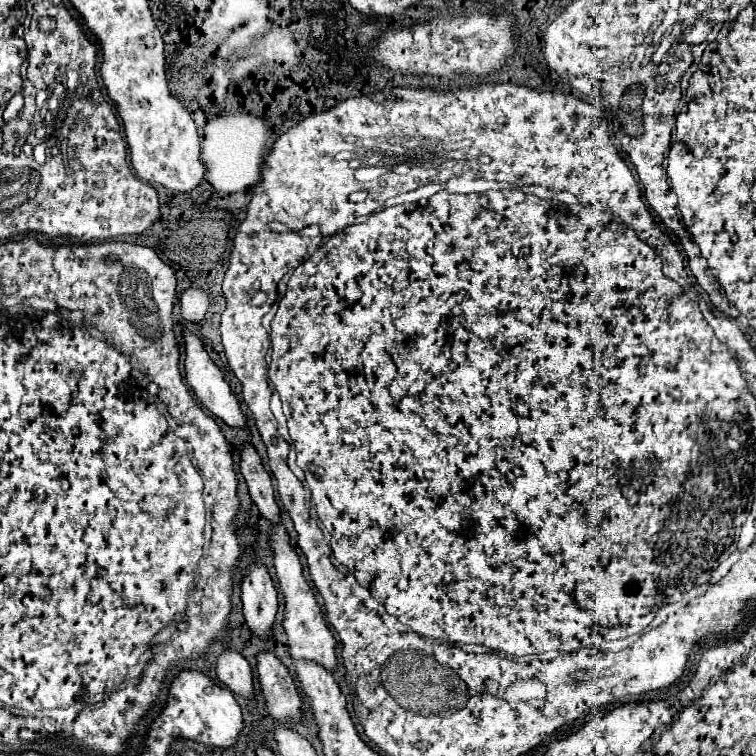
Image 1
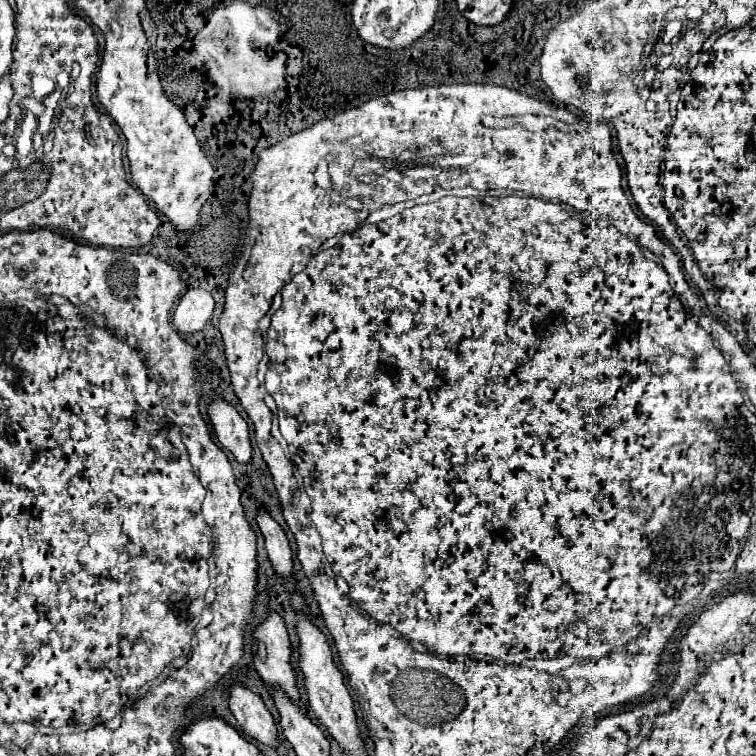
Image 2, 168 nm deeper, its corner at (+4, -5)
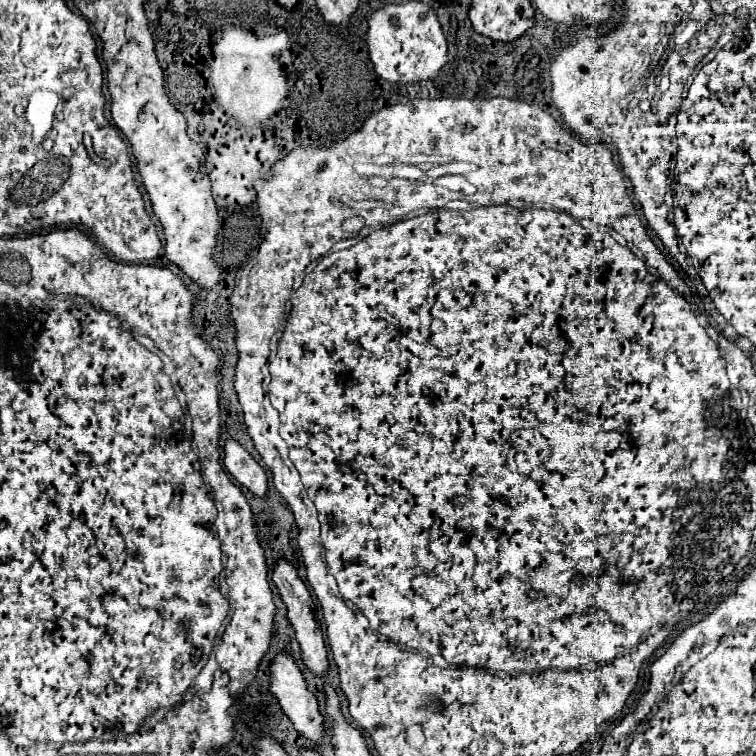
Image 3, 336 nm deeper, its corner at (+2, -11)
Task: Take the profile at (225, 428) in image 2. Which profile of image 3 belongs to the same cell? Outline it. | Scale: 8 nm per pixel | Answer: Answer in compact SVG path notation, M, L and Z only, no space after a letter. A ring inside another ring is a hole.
M232 439L226 441L224 453L226 453L224 465L226 465L228 473L256 497L266 497L268 477L266 477L264 469L254 461L254 457L240 443L236 443Z

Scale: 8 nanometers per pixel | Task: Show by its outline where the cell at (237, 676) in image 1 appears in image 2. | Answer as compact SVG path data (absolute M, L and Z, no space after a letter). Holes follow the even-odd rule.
M234 681L228 691L230 691L230 701L228 701L230 711L236 717L238 725L246 731L246 735L258 739L264 745L278 747L276 725L274 725L272 715L266 709L262 697L252 693L240 681Z

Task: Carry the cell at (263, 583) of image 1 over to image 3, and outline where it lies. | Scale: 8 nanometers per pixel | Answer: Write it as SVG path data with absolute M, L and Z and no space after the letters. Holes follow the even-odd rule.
M276 655L274 663L270 665L270 673L272 673L272 679L270 679L270 691L272 695L280 701L282 705L282 711L290 717L294 729L306 737L308 741L312 741L316 747L322 745L322 739L324 739L324 717L320 715L318 711L318 701L314 697L314 693L310 693L306 689L306 681L300 673L300 669L296 667L294 659L290 655Z

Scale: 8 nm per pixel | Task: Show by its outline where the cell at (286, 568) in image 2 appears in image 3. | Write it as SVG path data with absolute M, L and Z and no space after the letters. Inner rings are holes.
M282 559L276 563L276 569L272 573L272 581L278 587L278 593L280 593L282 601L284 601L284 605L288 607L288 621L290 621L290 625L296 631L296 639L300 643L302 661L304 661L306 669L312 671L314 675L324 677L328 673L330 661L328 661L328 653L326 653L326 647L324 647L324 639L322 639L320 625L316 623L316 617L314 617L314 603L312 603L312 597L310 597L306 585L304 585L304 581L298 577L296 569L288 561L282 561Z

